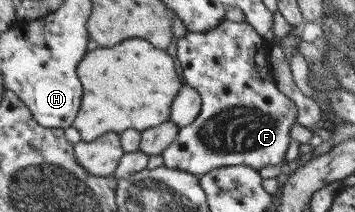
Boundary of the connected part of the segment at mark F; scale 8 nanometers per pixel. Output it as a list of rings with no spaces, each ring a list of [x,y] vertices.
[[[222,21],[206,32],[186,32],[176,41],[176,59],[182,79],[200,96],[198,117],[177,132],[175,140],[159,154],[163,166],[185,171],[199,177],[211,169],[229,165],[245,165],[254,169],[280,164],[290,143],[290,126],[296,123],[294,102],[280,93],[267,61],[267,39],[255,33],[248,23]]]

